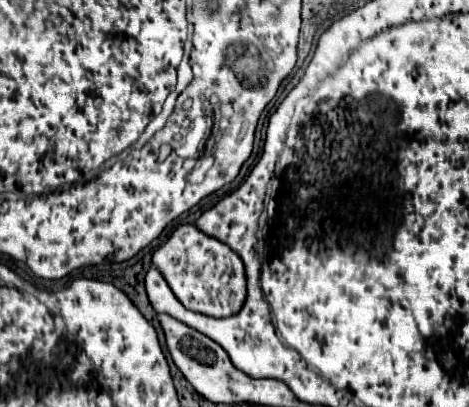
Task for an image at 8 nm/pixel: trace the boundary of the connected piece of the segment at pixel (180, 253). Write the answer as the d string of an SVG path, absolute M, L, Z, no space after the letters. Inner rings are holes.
M193 223L179 225L173 235L153 253L155 269L165 277L175 297L191 311L209 317L231 317L245 301L245 269L241 257L219 239L197 229Z

